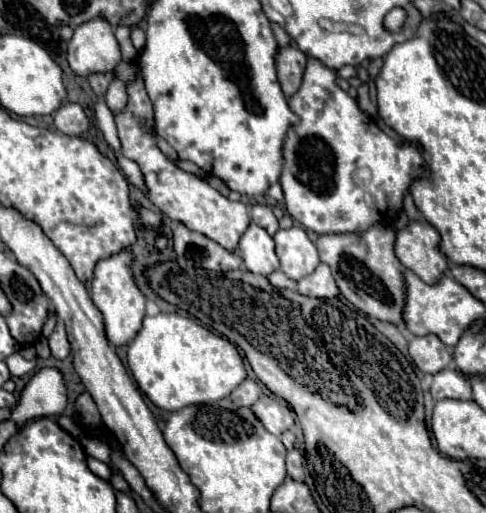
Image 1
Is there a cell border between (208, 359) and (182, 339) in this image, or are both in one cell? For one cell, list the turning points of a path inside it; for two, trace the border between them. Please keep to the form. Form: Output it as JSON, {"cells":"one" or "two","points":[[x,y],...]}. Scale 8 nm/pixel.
{"cells":"one","points":[[203,359],[194,345]]}

